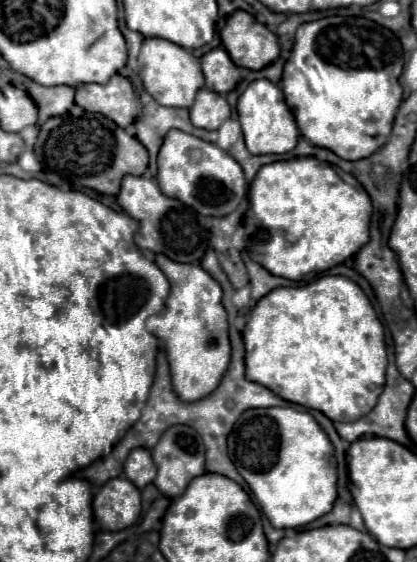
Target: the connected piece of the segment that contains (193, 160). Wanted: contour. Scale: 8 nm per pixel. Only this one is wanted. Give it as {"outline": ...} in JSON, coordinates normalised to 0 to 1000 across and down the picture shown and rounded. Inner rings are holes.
{"outline":[[[405,233],[396,244],[396,254],[376,279],[381,308],[376,322],[386,340],[415,354],[434,354],[439,361],[453,361],[472,379],[530,386],[549,383],[568,372],[573,358],[588,347],[588,315],[578,294],[535,265],[525,265],[516,254],[487,251],[468,240],[453,240],[444,233]]]}

